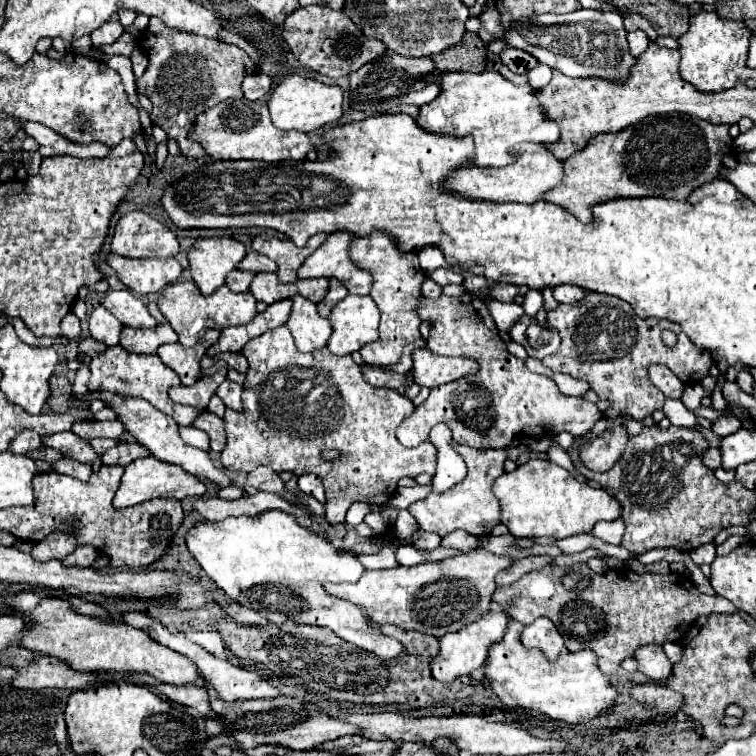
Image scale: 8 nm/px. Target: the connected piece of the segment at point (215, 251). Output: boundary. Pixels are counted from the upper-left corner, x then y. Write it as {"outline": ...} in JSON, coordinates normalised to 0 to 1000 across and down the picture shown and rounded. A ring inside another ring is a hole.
{"outline":[[[303,313],[261,316],[247,335],[250,358],[269,390],[287,385],[298,377],[298,366],[324,340],[327,329]]]}

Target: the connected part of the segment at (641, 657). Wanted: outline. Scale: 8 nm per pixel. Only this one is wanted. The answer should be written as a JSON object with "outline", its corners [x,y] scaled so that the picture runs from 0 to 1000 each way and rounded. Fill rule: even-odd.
{"outline":[[[872,853],[845,856],[837,869],[843,874],[843,885],[861,901],[872,901],[877,896],[885,896],[885,890],[888,890],[888,877],[885,877],[877,856],[872,856]]]}

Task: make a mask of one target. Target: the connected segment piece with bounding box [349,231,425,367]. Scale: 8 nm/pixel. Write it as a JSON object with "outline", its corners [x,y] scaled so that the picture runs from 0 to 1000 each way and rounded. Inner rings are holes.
{"outline":[[[496,306],[485,313],[467,313],[462,327],[462,340],[475,356],[483,356],[493,364],[493,380],[488,390],[493,393],[493,398],[504,411],[501,451],[480,456],[475,467],[485,483],[499,483],[499,485],[522,483],[530,475],[530,462],[538,454],[546,454],[557,446],[554,440],[557,419],[552,414],[552,406],[557,396],[557,374],[562,372],[562,361],[554,353],[549,335],[530,335],[522,319],[517,319],[517,313],[504,306]]]}

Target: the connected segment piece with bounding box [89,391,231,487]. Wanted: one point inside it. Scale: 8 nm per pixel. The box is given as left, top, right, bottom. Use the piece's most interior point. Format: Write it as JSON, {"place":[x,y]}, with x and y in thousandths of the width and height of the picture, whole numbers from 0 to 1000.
{"place":[198,565]}

